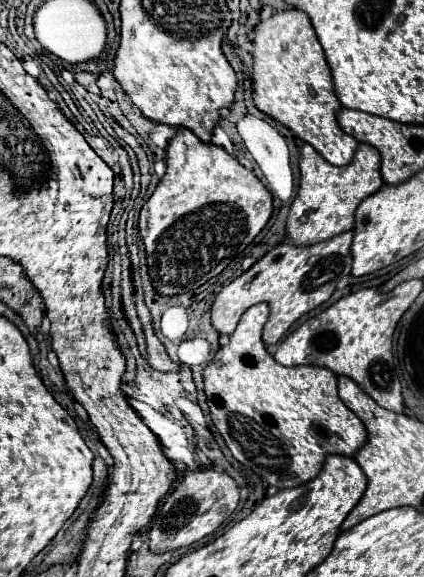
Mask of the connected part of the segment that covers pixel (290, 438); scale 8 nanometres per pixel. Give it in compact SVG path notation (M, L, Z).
M265 303L249 307L233 335L229 345L221 347L213 361L203 369L205 395L211 409L211 419L223 435L233 457L253 469L271 487L287 489L299 487L317 477L327 455L353 457L367 441L367 431L361 419L349 411L337 395L337 377L329 369L319 367L283 367L265 349L261 341L261 329L269 317Z

